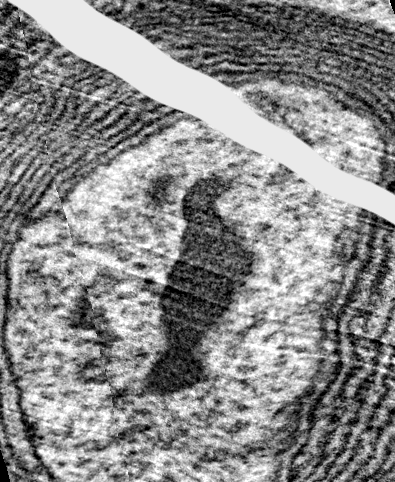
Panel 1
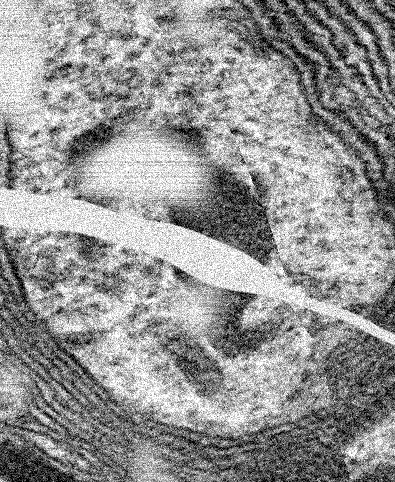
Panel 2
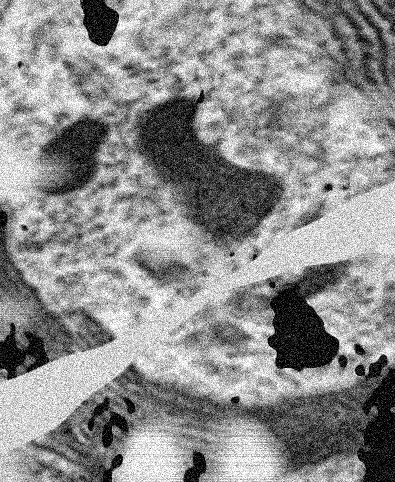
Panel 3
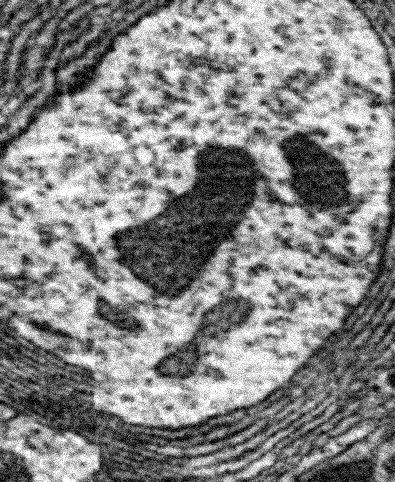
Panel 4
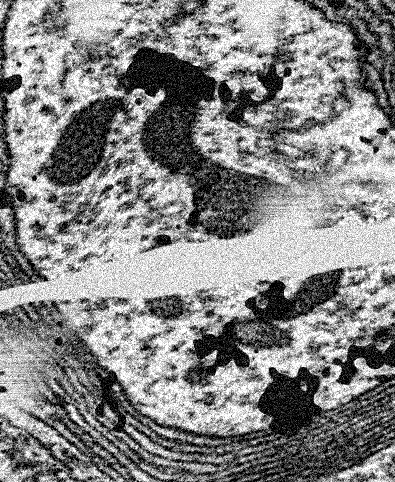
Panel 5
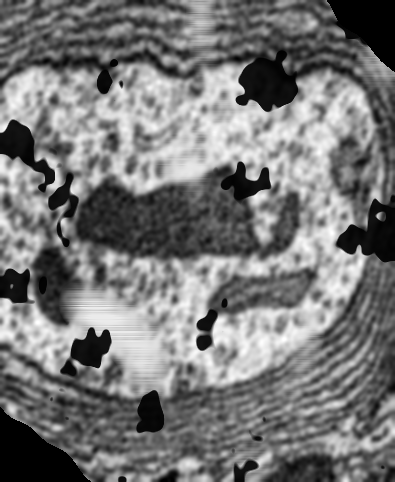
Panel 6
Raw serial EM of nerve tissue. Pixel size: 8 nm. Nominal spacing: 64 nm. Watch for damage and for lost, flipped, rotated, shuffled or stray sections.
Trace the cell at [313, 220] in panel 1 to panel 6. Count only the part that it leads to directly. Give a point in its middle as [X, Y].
[245, 235]

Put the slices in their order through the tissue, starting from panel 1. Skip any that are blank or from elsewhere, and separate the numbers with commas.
1, 2, 6, 4, 3, 5

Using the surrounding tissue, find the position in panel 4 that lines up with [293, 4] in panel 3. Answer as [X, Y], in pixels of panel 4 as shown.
[94, 57]

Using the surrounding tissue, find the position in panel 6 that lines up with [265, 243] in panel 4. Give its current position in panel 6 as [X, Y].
[144, 286]

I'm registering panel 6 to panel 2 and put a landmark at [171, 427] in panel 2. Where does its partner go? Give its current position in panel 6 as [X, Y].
[298, 346]

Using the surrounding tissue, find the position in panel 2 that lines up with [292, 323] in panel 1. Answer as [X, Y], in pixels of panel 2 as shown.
[274, 122]

